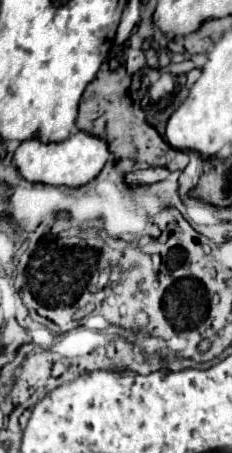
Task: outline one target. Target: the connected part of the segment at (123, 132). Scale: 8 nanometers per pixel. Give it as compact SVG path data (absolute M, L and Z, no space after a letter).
M105 62L99 68L97 76L85 88L85 94L79 104L77 130L107 142L107 148L115 158L129 158L137 164L149 166L165 166L167 170L183 170L189 162L189 156L181 150L171 148L157 134L157 130L145 122L145 110L139 106L139 100L135 104L131 98L131 82L133 78L125 72L125 66L111 72Z

